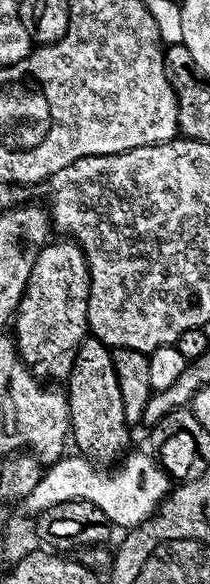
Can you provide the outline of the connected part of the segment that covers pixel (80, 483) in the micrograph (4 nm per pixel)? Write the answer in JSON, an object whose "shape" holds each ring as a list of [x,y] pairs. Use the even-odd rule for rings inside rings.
{"shape":[[[127,452],[121,458],[122,466],[115,473],[105,473],[102,470],[105,468],[99,467],[95,462],[81,455],[63,456],[61,461],[49,466],[43,472],[40,483],[36,483],[36,488],[26,496],[24,508],[27,511],[25,512],[37,515],[48,507],[56,507],[56,503],[87,501],[100,507],[100,511],[104,511],[111,526],[133,527],[144,523],[158,510],[158,506],[162,504],[166,494],[172,488],[172,481],[166,470],[149,452],[147,453]]]}

